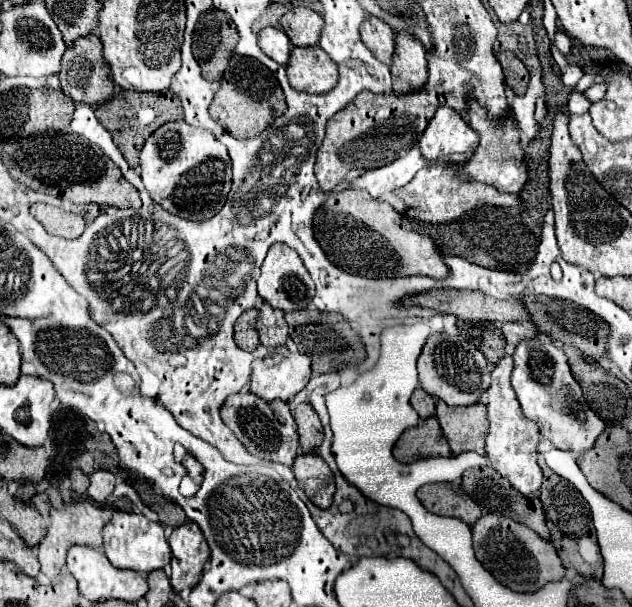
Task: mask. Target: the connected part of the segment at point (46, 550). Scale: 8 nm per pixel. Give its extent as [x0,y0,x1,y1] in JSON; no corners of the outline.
[35,497,111,581]

